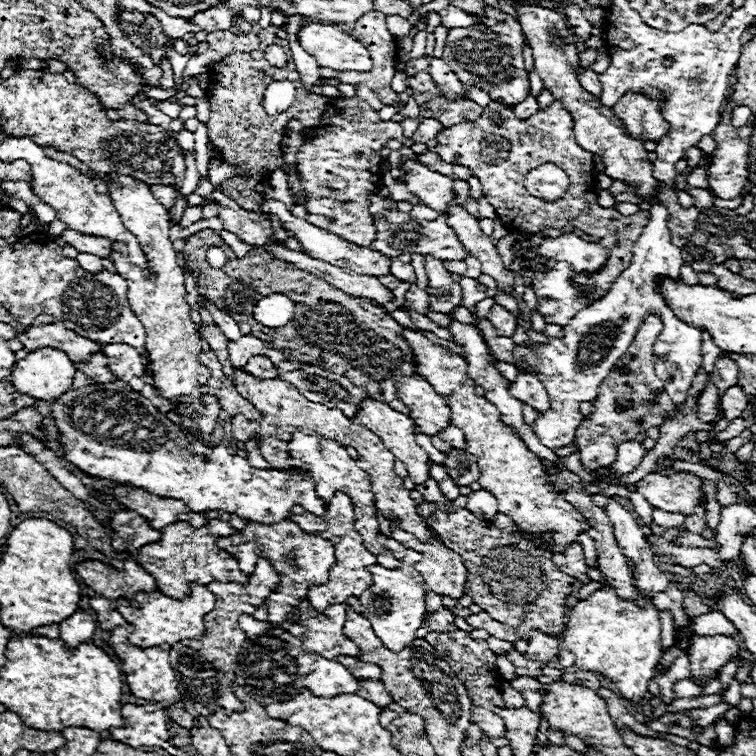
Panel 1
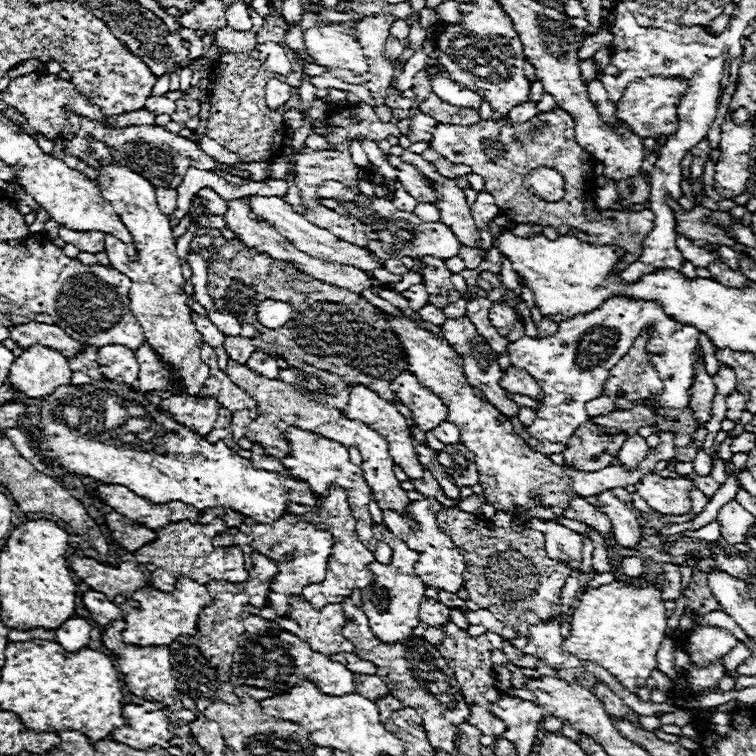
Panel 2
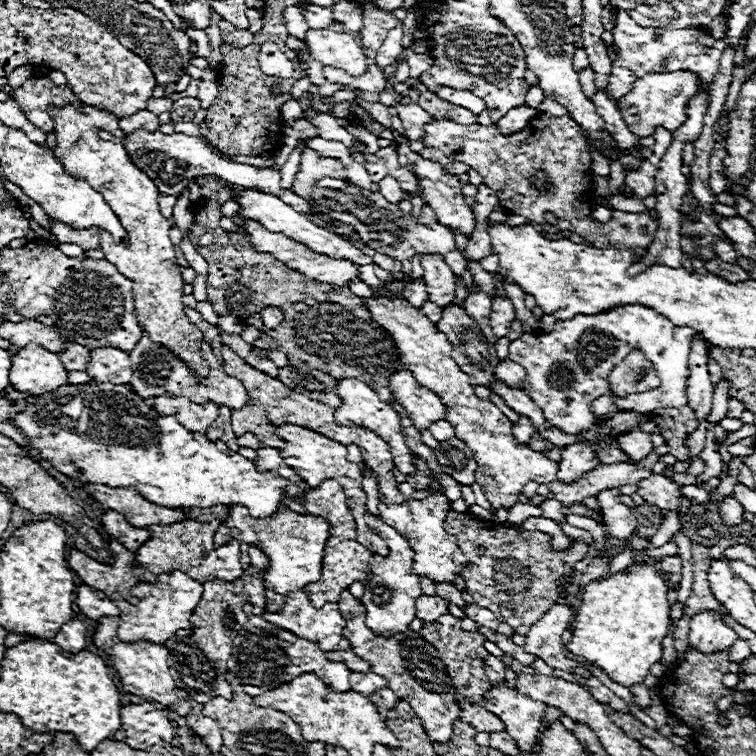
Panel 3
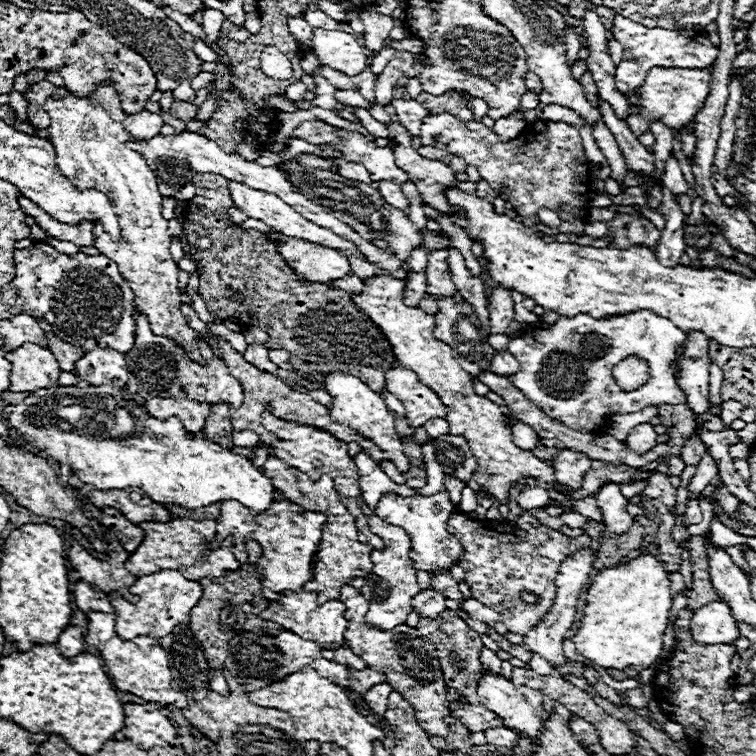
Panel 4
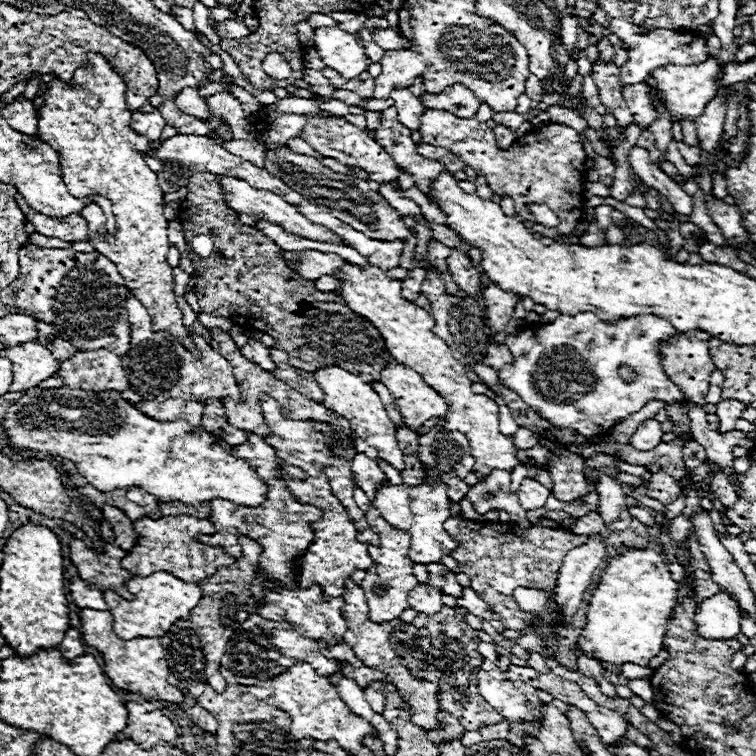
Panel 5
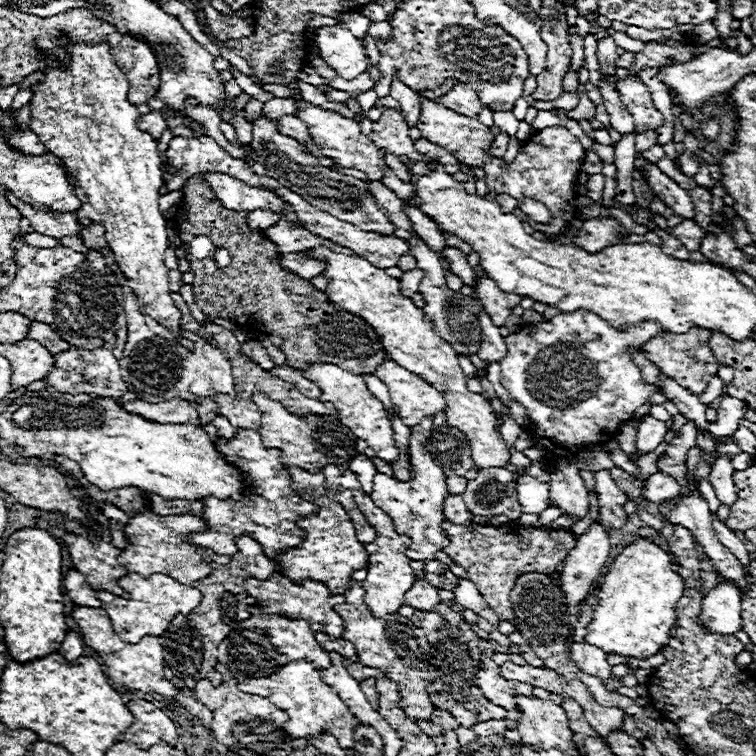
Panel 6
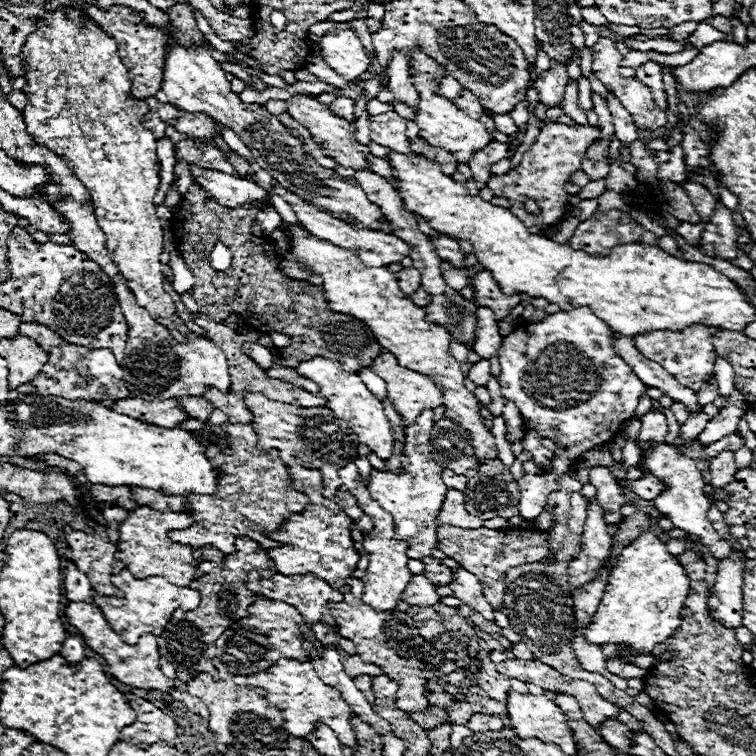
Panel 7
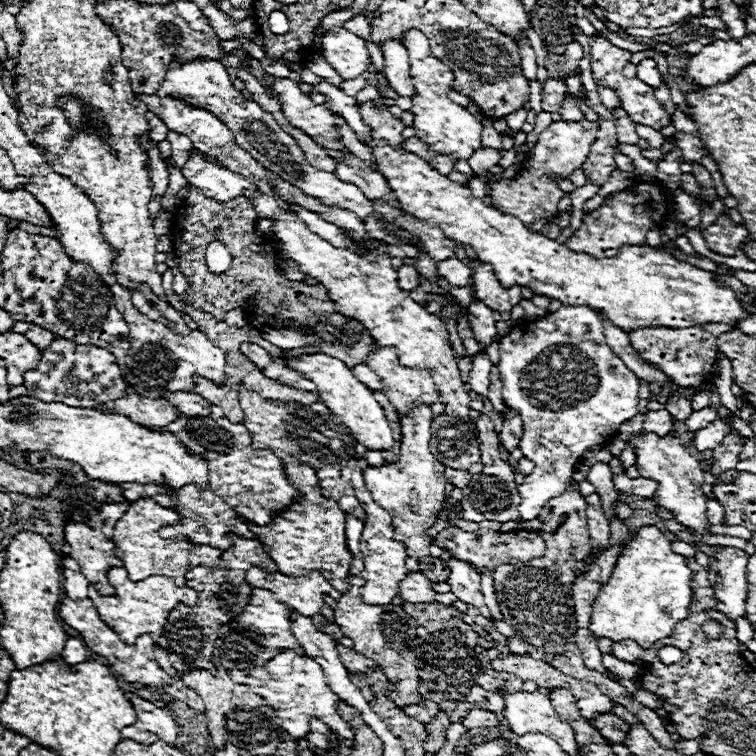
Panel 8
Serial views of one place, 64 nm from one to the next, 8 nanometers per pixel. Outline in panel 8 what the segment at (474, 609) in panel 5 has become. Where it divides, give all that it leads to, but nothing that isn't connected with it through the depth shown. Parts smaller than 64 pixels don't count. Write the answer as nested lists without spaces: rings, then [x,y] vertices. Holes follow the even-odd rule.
[[[454,558],[448,562],[448,566],[450,566],[450,576],[446,582],[452,586],[452,592],[456,594],[456,598],[480,608],[480,614],[490,618],[490,610],[484,604],[484,596],[480,592],[480,578],[482,576],[476,572],[476,568],[468,562],[460,562]]]

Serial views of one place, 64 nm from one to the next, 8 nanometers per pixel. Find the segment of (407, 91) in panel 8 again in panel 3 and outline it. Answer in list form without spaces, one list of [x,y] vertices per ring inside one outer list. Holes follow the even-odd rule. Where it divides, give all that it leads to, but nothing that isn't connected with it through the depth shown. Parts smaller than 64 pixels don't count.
[[[398,102],[394,108],[398,110],[398,118],[404,124],[404,134],[408,136],[408,140],[422,140],[424,124],[428,124],[428,120],[432,120],[432,116],[414,102],[412,104]]]

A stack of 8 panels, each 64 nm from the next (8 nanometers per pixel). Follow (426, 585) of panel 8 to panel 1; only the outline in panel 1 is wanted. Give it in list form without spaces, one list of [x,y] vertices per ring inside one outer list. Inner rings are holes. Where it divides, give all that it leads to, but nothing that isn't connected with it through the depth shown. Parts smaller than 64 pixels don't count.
[[[440,608],[440,610],[432,612],[432,614],[428,614],[426,624],[428,624],[430,630],[436,630],[436,632],[452,632],[452,630],[456,630],[454,614],[448,608]]]

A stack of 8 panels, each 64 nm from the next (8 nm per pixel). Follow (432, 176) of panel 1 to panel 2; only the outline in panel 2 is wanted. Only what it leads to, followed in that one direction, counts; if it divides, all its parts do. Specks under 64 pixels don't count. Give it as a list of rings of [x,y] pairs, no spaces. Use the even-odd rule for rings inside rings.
[[[386,154],[388,162],[396,168],[396,174],[398,174],[398,180],[402,184],[402,188],[414,196],[418,202],[428,202],[428,204],[434,204],[436,200],[436,194],[432,192],[430,184],[428,184],[428,178],[424,174],[420,174],[412,164],[406,164],[402,162],[398,156],[392,156],[392,154]]]

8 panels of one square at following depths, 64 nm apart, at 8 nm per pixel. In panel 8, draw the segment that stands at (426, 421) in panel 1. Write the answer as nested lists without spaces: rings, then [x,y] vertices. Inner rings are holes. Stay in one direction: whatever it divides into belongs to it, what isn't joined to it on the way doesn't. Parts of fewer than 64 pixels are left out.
[[[388,346],[372,350],[364,364],[380,376],[382,392],[400,414],[406,414],[416,402],[434,404],[440,398],[432,376],[426,370],[400,366],[396,352]]]

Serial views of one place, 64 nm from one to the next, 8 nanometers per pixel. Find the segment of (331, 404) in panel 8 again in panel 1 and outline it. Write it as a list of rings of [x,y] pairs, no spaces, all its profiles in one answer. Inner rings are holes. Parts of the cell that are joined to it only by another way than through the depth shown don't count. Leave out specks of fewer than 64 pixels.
[[[364,398],[360,402],[360,410],[356,416],[352,416],[350,420],[356,420],[356,424],[362,424],[366,428],[370,428],[372,432],[376,432],[384,444],[390,448],[390,452],[396,456],[396,460],[404,462],[406,464],[406,470],[408,470],[408,476],[412,478],[414,484],[422,484],[426,478],[428,478],[428,454],[416,444],[416,434],[414,434],[414,422],[412,418],[408,418],[406,414],[400,414],[396,410],[390,408],[390,404],[386,402],[378,402],[378,400],[372,400],[372,398]]]

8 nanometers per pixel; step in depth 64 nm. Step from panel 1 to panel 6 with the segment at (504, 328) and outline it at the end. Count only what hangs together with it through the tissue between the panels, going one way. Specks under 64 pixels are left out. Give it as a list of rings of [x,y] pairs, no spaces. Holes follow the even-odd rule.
[[[482,276],[476,280],[476,298],[480,300],[480,306],[490,314],[492,322],[500,328],[506,324],[506,318],[512,314],[512,308],[520,304],[518,294],[506,294],[502,292],[496,282],[488,276]]]

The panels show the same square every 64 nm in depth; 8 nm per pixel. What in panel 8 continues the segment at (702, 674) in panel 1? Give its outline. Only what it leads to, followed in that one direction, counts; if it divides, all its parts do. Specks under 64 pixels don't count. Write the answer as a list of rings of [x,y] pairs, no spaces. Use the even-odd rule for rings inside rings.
[[[720,546],[716,548],[716,566],[718,566],[718,580],[714,584],[714,596],[718,600],[718,610],[736,620],[744,616],[746,610],[746,592],[748,592],[748,578],[746,578],[746,564],[748,554],[744,550]]]

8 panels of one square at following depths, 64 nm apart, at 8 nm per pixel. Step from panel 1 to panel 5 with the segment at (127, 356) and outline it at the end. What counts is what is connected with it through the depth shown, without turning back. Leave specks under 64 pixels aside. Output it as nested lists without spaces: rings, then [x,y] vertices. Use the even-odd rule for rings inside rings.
[[[104,348],[76,352],[60,364],[56,376],[64,378],[66,388],[80,390],[128,390],[128,380],[122,372],[122,360]]]

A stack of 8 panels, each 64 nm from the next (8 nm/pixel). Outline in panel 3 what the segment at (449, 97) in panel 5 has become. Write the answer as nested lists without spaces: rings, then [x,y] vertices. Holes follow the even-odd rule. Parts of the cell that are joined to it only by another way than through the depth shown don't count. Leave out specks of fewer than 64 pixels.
[[[418,82],[418,92],[420,92],[420,100],[418,100],[420,108],[424,108],[432,118],[450,118],[450,120],[456,120],[458,124],[476,124],[478,122],[478,116],[472,114],[468,108],[442,100],[440,96],[426,90],[426,86],[420,82]]]

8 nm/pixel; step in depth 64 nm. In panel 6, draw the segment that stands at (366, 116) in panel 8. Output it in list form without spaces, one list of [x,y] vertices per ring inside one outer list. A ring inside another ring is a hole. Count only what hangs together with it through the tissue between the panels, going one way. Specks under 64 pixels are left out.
[[[394,108],[384,110],[384,118],[380,118],[378,122],[372,124],[372,132],[368,134],[368,138],[378,148],[386,148],[386,150],[390,150],[392,154],[396,154],[400,158],[430,162],[428,156],[420,156],[416,152],[414,140],[408,136],[408,124],[406,124],[404,116]]]

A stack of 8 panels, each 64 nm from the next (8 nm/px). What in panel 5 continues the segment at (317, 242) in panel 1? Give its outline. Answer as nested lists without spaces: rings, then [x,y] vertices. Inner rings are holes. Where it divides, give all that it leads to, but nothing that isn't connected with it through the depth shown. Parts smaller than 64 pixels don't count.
[[[218,176],[218,182],[222,186],[222,194],[224,194],[224,200],[226,204],[240,212],[240,214],[256,214],[272,224],[282,224],[286,232],[290,234],[296,234],[296,236],[304,236],[304,238],[312,238],[312,240],[322,240],[322,242],[334,242],[334,244],[344,244],[334,232],[330,232],[328,228],[322,228],[318,224],[312,224],[308,222],[292,204],[288,204],[286,200],[282,200],[280,196],[276,196],[274,192],[268,192],[268,190],[256,190],[252,186],[248,186],[244,180],[238,180],[238,178],[228,178],[228,176]]]

